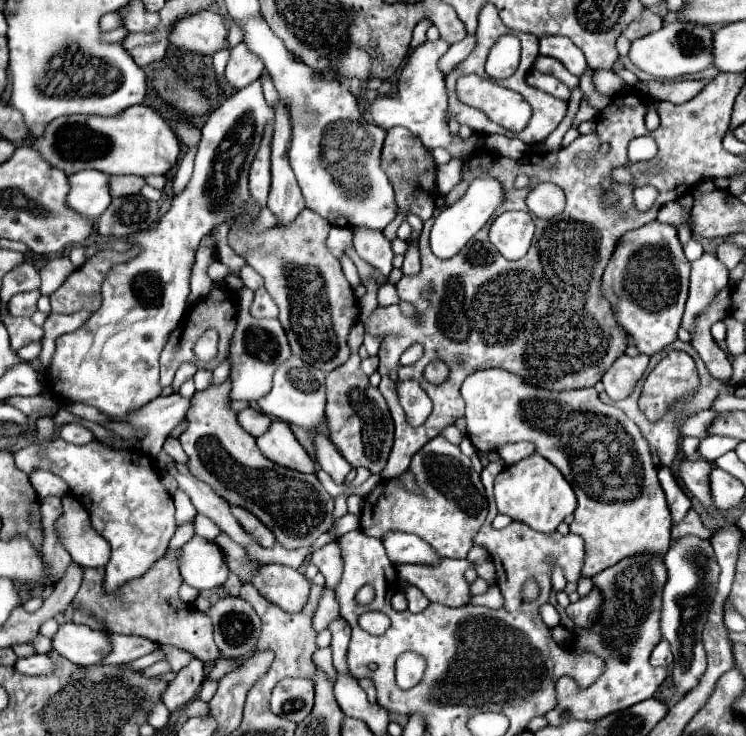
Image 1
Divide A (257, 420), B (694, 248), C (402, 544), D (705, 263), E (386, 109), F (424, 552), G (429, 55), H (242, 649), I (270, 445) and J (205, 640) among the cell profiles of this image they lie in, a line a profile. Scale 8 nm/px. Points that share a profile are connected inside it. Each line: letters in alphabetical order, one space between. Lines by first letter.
A
B
C F
D
E G
H
I
J

